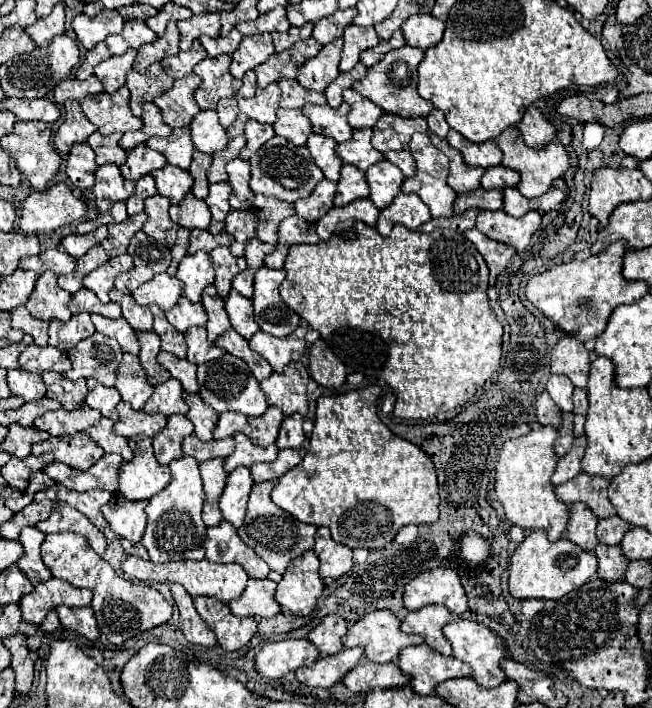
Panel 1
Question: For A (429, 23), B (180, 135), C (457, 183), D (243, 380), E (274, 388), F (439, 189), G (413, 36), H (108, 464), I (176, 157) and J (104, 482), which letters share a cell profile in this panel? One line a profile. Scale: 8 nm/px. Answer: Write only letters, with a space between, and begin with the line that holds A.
A G
B I
C
D
E
F
H J

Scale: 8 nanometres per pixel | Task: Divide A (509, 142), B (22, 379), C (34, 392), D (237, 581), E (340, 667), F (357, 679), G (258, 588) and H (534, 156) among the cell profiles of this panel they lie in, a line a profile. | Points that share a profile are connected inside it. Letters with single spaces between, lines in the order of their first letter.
A H
B C
D
E
F
G

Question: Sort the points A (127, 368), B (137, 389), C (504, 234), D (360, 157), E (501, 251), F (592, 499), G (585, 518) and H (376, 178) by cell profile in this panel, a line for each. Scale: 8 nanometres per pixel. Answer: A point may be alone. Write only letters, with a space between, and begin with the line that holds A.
A B
C
D
E
F
G
H

